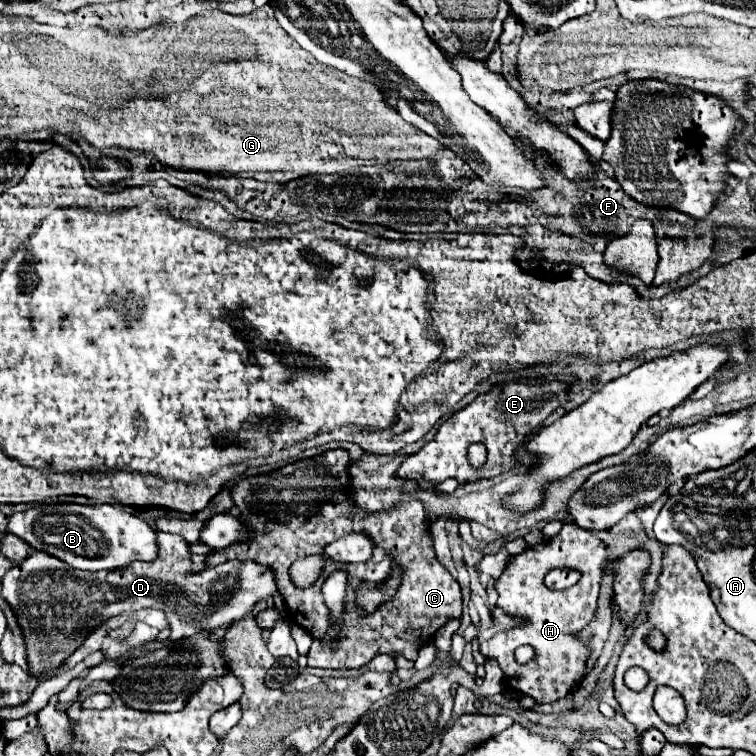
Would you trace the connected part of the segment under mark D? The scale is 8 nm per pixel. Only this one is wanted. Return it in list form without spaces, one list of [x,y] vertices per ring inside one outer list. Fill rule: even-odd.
[[[162,530],[158,532],[158,556],[152,562],[140,562],[128,564],[120,570],[110,572],[90,572],[90,570],[74,570],[66,562],[46,554],[46,552],[30,552],[20,564],[12,566],[4,578],[2,578],[2,596],[8,600],[12,610],[18,616],[18,624],[24,630],[26,646],[28,646],[28,662],[34,670],[50,668],[62,664],[86,638],[86,634],[100,626],[104,620],[124,614],[124,612],[136,612],[140,608],[160,608],[166,612],[168,624],[170,624],[170,644],[178,644],[184,638],[190,638],[200,632],[216,632],[220,626],[232,626],[242,622],[256,606],[256,602],[270,598],[278,592],[276,586],[276,574],[270,566],[252,562],[252,560],[228,560],[220,566],[206,568],[198,574],[188,574],[188,558],[186,558],[186,546],[168,544],[176,540],[184,540],[178,534],[168,534]]]

